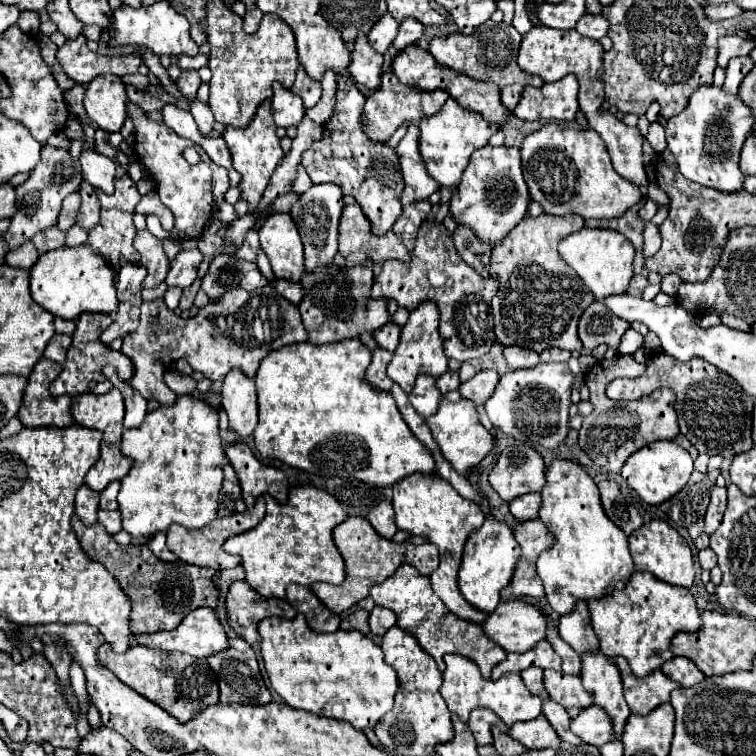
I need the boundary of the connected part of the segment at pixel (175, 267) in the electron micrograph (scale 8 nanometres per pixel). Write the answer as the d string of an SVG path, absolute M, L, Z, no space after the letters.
M193 248L193 250L181 250L173 260L169 274L165 278L167 286L177 286L177 288L187 288L191 282L197 278L197 268L203 260L203 254Z

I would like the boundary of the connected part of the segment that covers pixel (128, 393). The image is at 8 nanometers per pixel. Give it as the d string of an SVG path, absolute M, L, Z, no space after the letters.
M105 366L103 374L113 382L113 386L117 390L121 390L123 398L125 398L125 420L123 426L125 428L137 428L141 426L145 414L147 414L147 400L129 386L129 382L123 382L117 378L117 372L113 370L113 366Z

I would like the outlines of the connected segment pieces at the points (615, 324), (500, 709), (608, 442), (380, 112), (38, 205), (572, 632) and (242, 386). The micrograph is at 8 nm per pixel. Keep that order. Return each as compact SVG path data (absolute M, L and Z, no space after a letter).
M595 300L587 306L579 320L579 338L585 350L593 350L599 344L619 348L619 340L629 328L629 322L617 318L603 302Z
M447 654L445 658L445 674L443 674L443 686L441 686L441 694L445 698L445 702L449 704L449 710L455 712L461 722L469 720L469 712L473 708L489 708L493 710L507 726L513 726L515 722L525 722L525 720L533 720L541 714L541 698L533 692L529 692L529 688L525 686L525 682L521 680L519 674L505 674L501 676L497 682L493 680L485 680L477 668L475 662L471 662L465 656L455 656L455 654Z
M617 354L611 360L601 360L597 362L587 374L585 374L585 384L589 386L591 392L591 404L593 404L593 412L589 416L583 418L583 426L579 430L579 448L601 468L605 468L607 472L615 472L619 474L623 464L627 462L627 458L637 452L639 448L643 448L649 442L655 440L673 440L679 434L679 426L677 426L677 414L673 410L673 402L675 402L675 394L673 390L665 388L665 390L655 390L653 394L641 398L641 400L633 400L633 402L615 402L609 400L605 396L605 388L611 380L615 378L633 378L639 376L645 370L645 364L639 364L633 360L633 356L623 356Z
M385 72L381 78L381 86L365 102L363 118L361 118L363 130L369 140L387 142L403 122L417 122L425 116L439 112L447 98L449 94L445 94L445 90L417 90L413 86L401 84L393 72Z
M43 146L37 168L31 172L29 180L25 180L23 184L17 186L17 212L11 218L9 230L3 234L9 248L17 248L27 238L33 238L35 234L39 234L47 228L53 228L57 224L57 216L59 216L63 198L67 194L75 192L81 182L83 182L83 178L81 178L79 160L71 158L71 154L65 148Z
M577 602L577 606L569 614L561 614L559 618L559 636L581 656L583 652L593 652L599 648L599 640L591 628L591 618L585 602Z
M231 370L223 380L221 406L229 416L231 428L241 436L251 436L255 430L255 424L257 424L257 386L255 386L255 380L249 378L243 370Z

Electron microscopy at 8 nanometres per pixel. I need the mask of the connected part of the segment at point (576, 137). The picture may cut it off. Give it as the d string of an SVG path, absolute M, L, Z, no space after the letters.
M545 124L523 140L521 162L523 162L523 176L529 186L529 196L543 206L543 212L553 216L579 214L583 218L619 218L643 198L639 188L629 184L615 172L605 142L591 128L577 130L563 124Z

